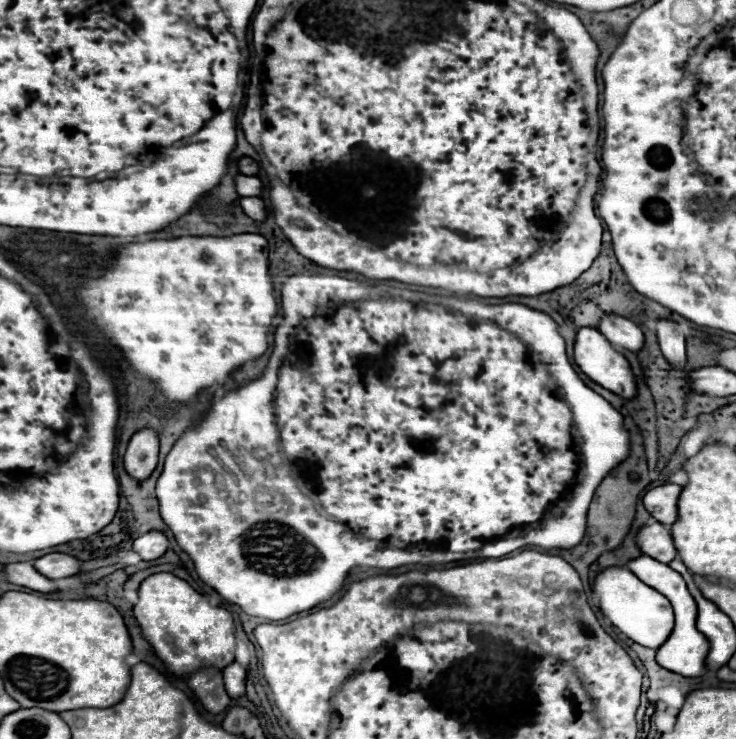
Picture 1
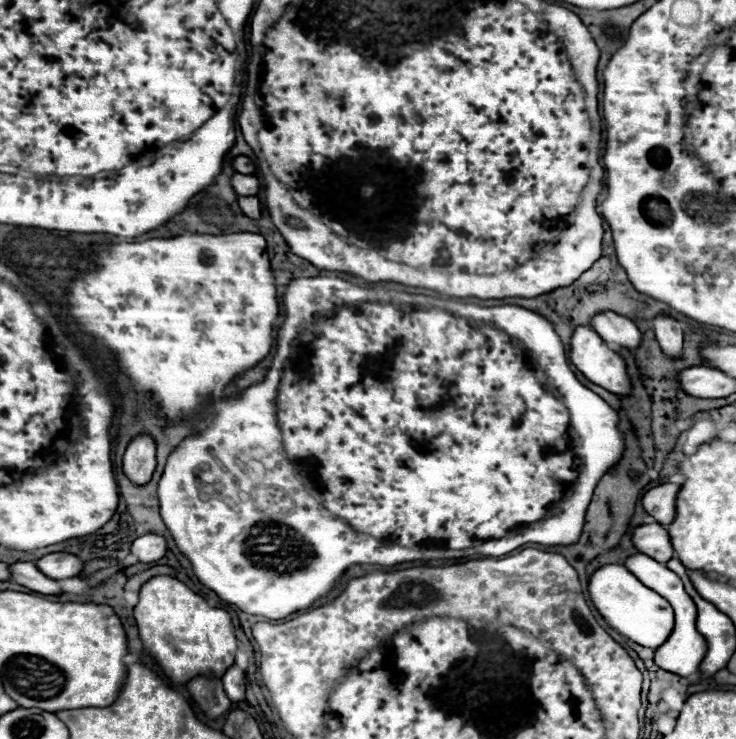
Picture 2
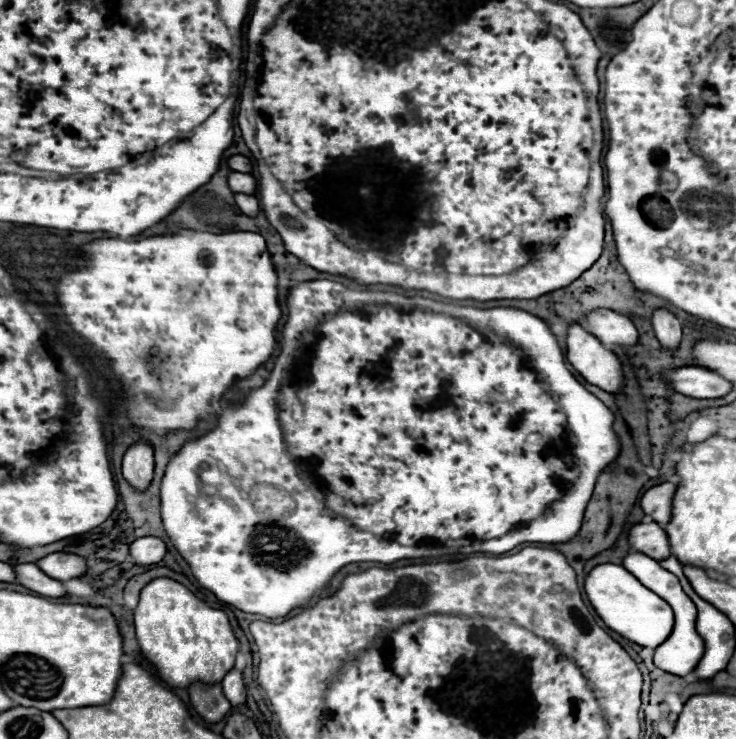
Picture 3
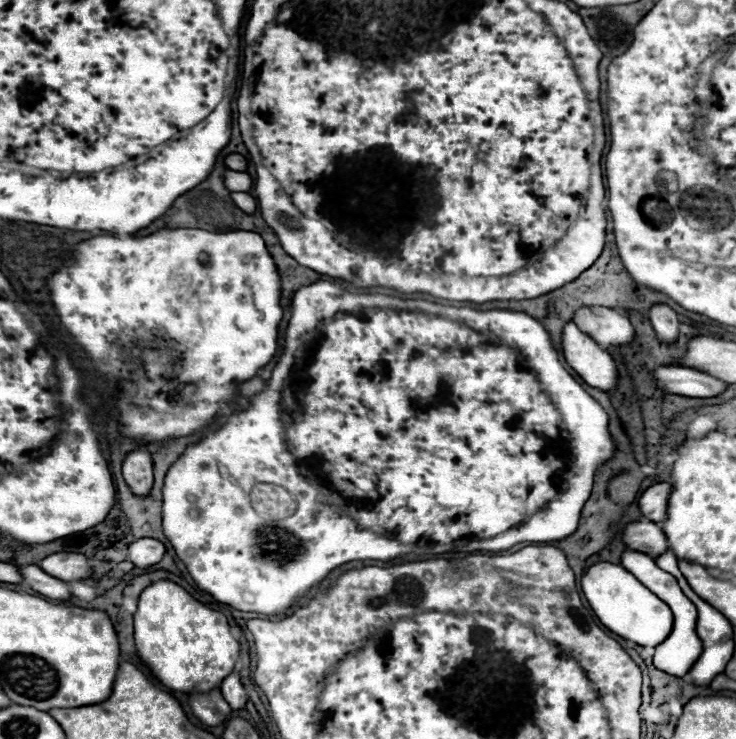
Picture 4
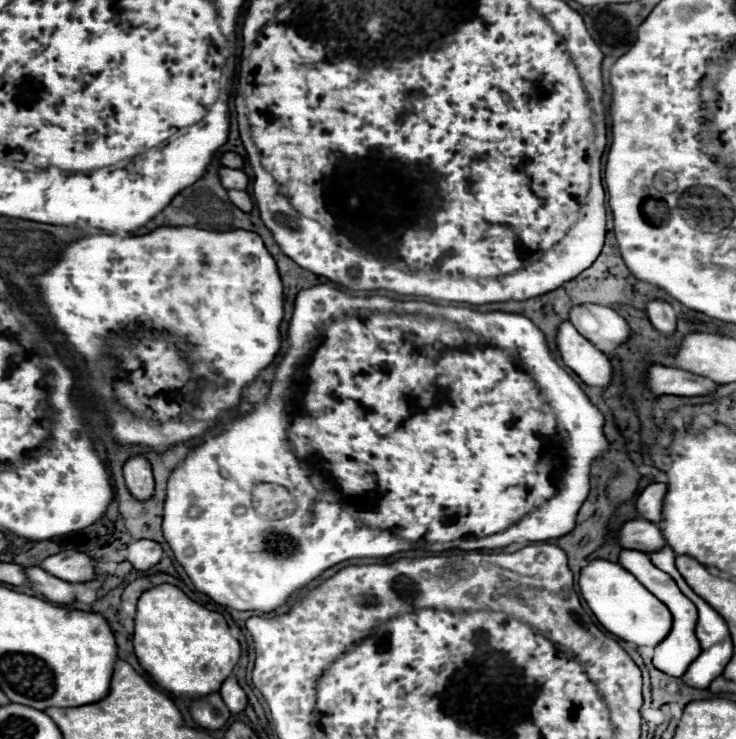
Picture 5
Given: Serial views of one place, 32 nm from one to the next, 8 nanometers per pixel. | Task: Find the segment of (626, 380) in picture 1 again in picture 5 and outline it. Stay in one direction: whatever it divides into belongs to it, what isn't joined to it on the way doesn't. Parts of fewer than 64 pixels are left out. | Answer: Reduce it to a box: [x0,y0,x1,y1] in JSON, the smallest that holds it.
[556,322,612,388]

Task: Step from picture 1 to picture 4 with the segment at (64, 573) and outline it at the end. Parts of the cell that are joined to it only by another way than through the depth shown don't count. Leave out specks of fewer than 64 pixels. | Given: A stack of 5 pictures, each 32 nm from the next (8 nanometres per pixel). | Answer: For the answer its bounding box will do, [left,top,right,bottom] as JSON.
[38,552,90,582]

